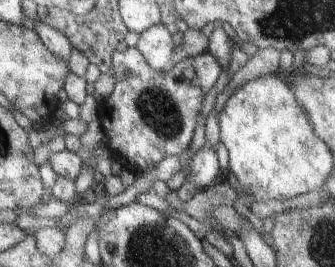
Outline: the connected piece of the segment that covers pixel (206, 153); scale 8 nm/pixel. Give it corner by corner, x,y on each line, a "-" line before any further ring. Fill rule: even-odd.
203,142
203,146
192,156
189,170
189,175
185,181
203,189
211,187
214,181
219,179
218,175
221,172
218,166
216,148
210,146
209,142

